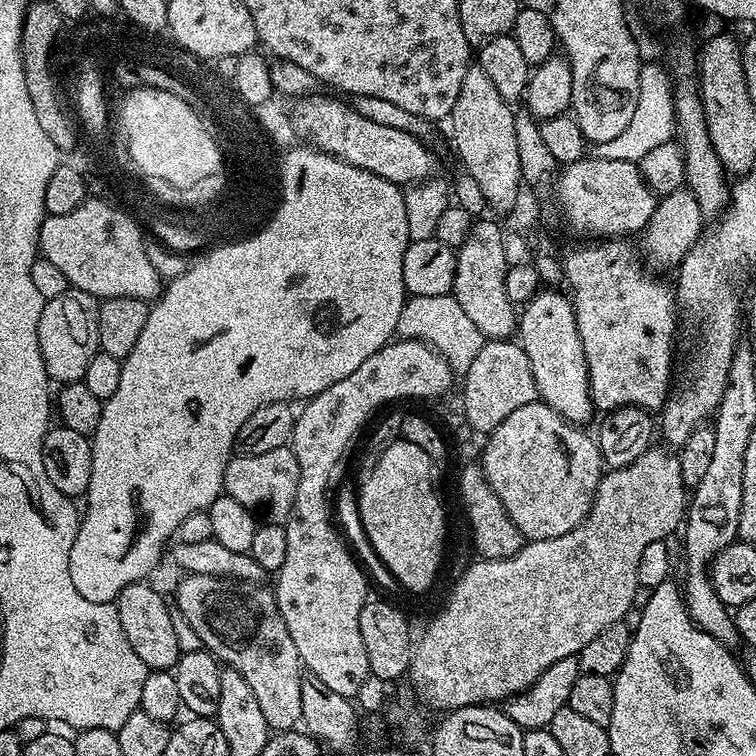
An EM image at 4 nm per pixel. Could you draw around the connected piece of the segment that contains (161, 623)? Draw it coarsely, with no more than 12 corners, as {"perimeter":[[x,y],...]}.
{"perimeter":[[141,582],[114,603],[126,642],[149,670],[175,669],[177,617]]}

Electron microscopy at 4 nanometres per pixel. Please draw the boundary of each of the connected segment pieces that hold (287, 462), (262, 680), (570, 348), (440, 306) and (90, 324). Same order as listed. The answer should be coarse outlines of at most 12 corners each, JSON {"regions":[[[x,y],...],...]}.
{"regions":[[[291,447],[236,454],[223,495],[284,524],[298,494]],[[184,574],[175,607],[246,678],[273,733],[302,721],[273,589]],[[541,290],[518,316],[539,399],[594,416],[576,311]],[[451,294],[408,296],[396,336],[423,340],[456,374],[486,337]],[[97,297],[47,301],[38,346],[49,381],[83,381],[100,351]]]}

